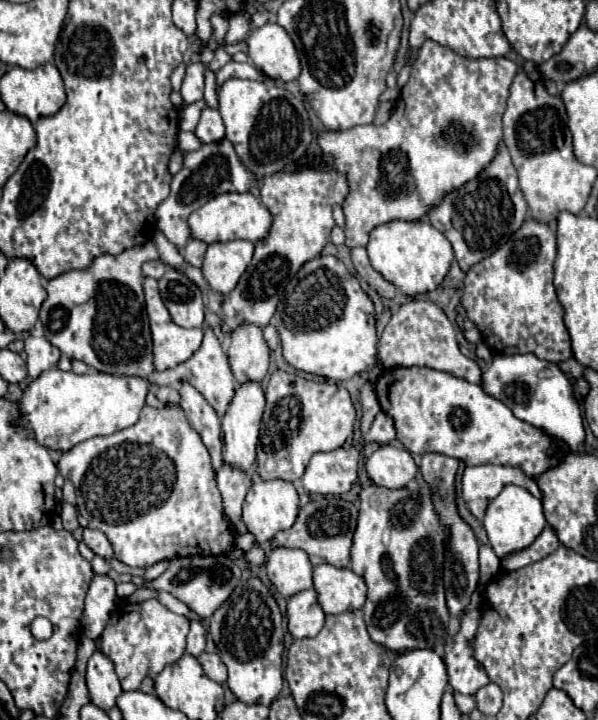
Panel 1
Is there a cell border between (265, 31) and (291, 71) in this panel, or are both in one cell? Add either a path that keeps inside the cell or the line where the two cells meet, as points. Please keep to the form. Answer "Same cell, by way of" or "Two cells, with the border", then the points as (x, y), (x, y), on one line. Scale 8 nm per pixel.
Same cell, by way of (271, 47), (292, 70)

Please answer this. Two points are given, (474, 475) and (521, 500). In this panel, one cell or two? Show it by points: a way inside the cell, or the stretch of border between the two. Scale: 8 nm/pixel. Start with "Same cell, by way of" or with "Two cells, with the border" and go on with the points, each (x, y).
Two cells, with the border (481, 522), (484, 520), (491, 500), (494, 500), (505, 486), (521, 486), (521, 488), (533, 494), (535, 498), (542, 500)

